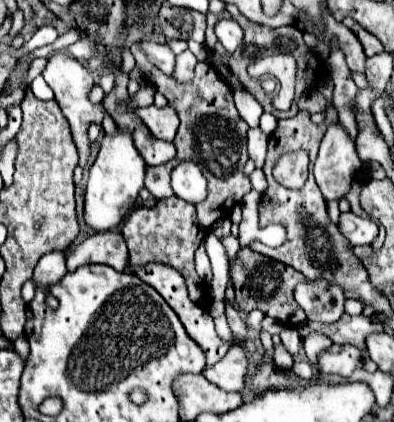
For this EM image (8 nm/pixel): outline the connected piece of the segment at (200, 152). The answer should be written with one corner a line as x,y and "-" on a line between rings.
132,44
132,54
136,62
142,66
140,72
146,78
146,82
154,84
154,88
168,98
168,104
180,116
180,128
174,138
174,144
178,146
176,158
164,166
146,166
144,186
152,192
152,196
156,196
156,176
168,176
168,170
180,164
180,160
196,160
196,164
200,164
204,178
208,180
208,196
196,206
198,220
204,228
210,228
216,220
224,218
230,212
230,208
242,200
246,192
250,192
250,180
244,176
244,164
248,160
248,124
238,116
238,110
232,100
232,88
228,88
228,84
222,82
222,78
216,74
210,62
198,62
196,78
192,84
178,84
172,76
166,76
154,64
150,64
138,44

